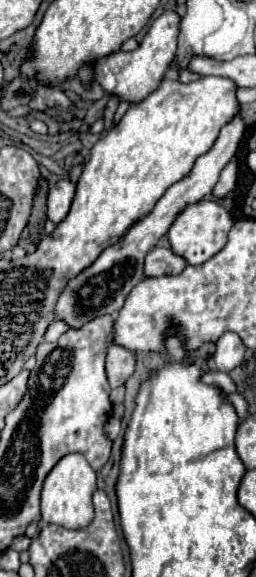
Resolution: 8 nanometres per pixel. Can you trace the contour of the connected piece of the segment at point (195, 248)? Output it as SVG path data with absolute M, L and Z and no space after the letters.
M200 200L196 204L188 204L176 216L172 226L168 228L168 242L176 254L180 254L182 258L186 258L190 264L196 266L196 264L210 260L214 254L218 254L224 248L232 224L234 224L232 216L218 202Z

